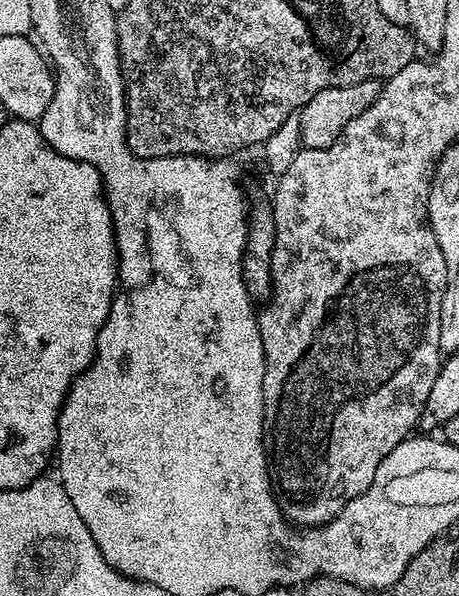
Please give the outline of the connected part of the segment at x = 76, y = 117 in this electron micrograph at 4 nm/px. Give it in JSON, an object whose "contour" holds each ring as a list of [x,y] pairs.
{"contour":[[[57,82],[54,98],[40,119],[40,129],[54,150],[91,162],[101,172],[118,170],[134,155],[126,142],[126,86],[123,82]]]}

